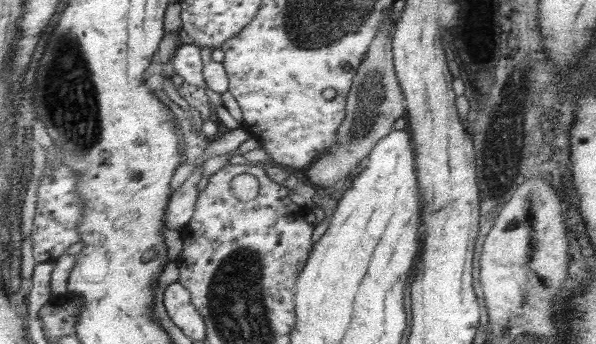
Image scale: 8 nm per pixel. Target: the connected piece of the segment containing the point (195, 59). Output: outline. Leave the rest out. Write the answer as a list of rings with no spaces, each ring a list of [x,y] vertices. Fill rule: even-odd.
[[[195,44],[181,45],[173,57],[173,70],[195,86],[207,87],[204,77],[202,48]]]

